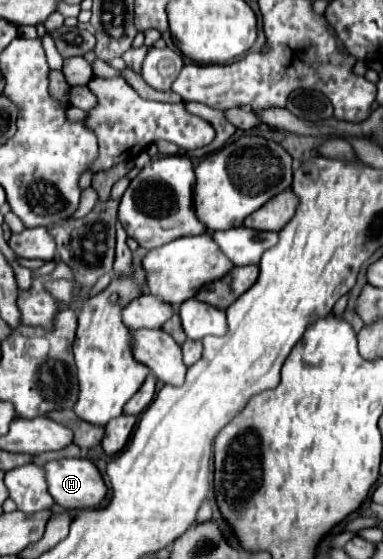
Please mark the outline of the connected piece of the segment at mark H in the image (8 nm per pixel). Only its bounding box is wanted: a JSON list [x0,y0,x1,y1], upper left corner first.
[45,458,107,510]

